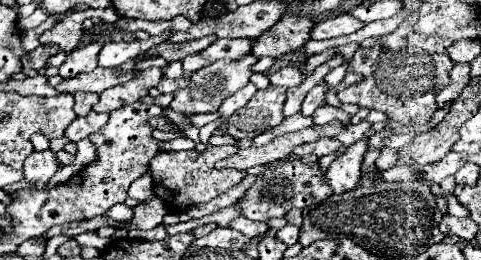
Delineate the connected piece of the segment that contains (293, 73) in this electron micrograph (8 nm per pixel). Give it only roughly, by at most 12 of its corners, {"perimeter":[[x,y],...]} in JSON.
{"perimeter":[[281,68],[269,76],[271,86],[293,88],[303,82],[299,68]]}

